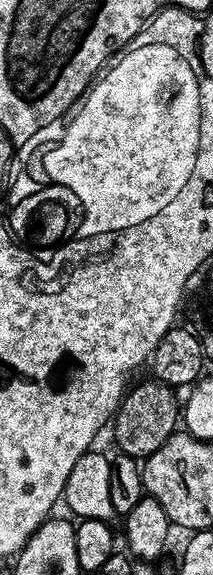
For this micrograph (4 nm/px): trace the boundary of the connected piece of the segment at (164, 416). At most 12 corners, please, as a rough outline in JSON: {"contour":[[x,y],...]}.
{"contour":[[159,380],[135,385],[113,416],[121,454],[143,461],[175,434],[180,405]]}

